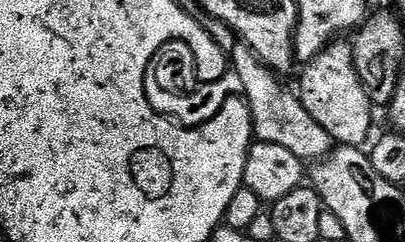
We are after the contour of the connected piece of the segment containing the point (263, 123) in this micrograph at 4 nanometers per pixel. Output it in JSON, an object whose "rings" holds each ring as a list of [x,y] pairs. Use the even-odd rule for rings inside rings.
{"rings":[[[204,17],[202,24],[209,32],[209,36],[213,36],[215,43],[222,50],[229,52],[229,62],[233,74],[236,74],[243,88],[242,95],[250,108],[254,137],[261,142],[278,144],[288,149],[289,152],[293,152],[304,162],[315,162],[328,156],[335,143],[325,132],[325,128],[321,127],[317,120],[309,115],[298,95],[293,90],[292,92],[287,90],[278,79],[280,77],[268,69],[244,42],[237,41],[235,33],[224,22]]]}

